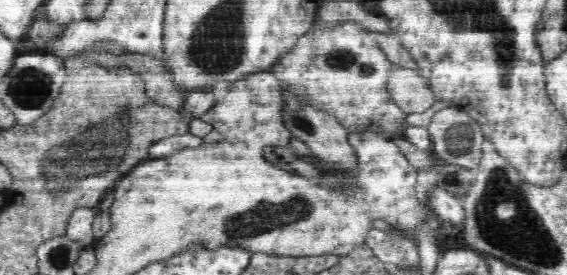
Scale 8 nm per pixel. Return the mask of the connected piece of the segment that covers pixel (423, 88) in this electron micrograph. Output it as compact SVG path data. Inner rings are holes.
M392 63L385 88L392 102L406 115L424 113L437 102L428 81L415 67Z

